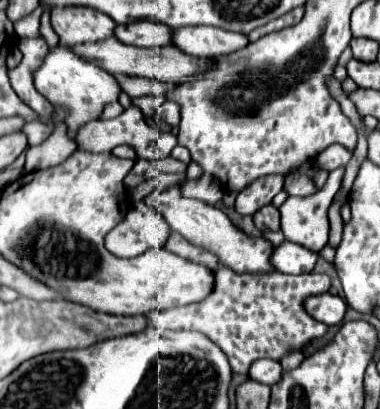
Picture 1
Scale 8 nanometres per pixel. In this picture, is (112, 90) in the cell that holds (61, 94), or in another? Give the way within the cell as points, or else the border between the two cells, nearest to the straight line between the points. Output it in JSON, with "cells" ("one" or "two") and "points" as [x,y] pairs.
{"cells":"one","points":[[83,79]]}

